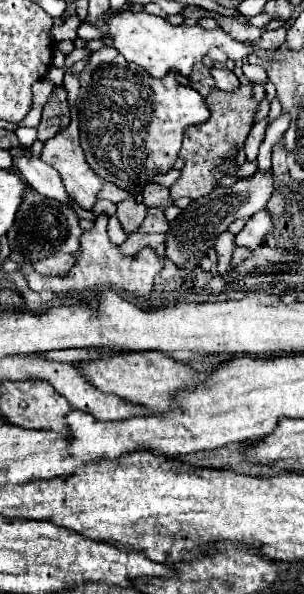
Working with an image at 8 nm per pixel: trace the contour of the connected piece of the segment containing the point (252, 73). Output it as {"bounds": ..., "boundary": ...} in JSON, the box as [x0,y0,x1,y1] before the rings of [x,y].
{"bounds":[243,65,267,85],"boundary":[[[243,65],[243,73],[245,73],[245,77],[247,77],[251,83],[257,83],[257,85],[265,85],[265,83],[267,83],[265,69],[259,67],[259,65]]]}

